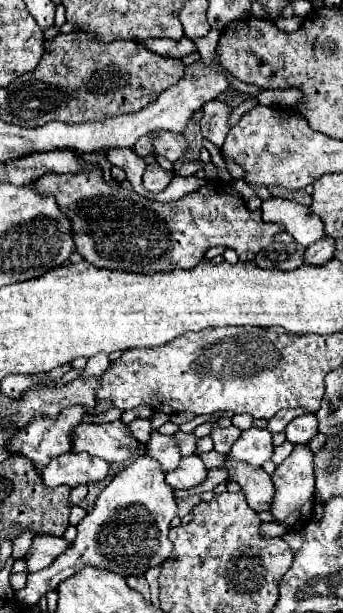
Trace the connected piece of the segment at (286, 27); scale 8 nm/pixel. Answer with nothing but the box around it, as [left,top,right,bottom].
[276,16,302,32]

